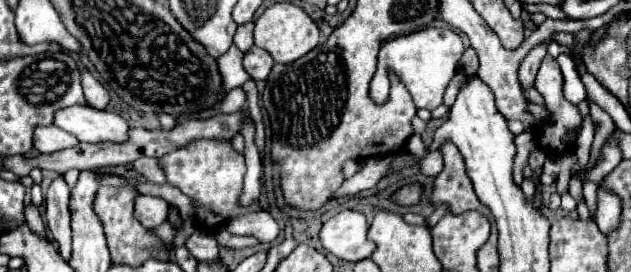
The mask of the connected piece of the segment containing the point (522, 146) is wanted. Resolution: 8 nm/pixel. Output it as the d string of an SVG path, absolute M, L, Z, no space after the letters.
M525 131L515 137L515 143L517 143L517 153L513 164L513 179L515 183L521 183L523 181L523 167L527 165L529 153L537 147L537 139L533 133Z

